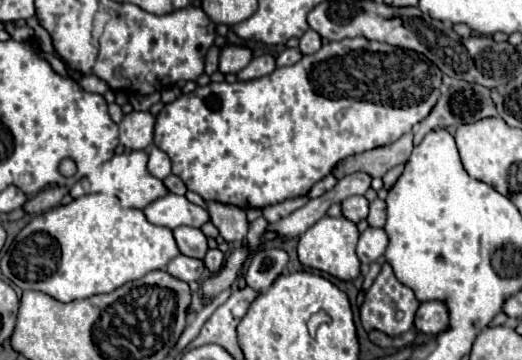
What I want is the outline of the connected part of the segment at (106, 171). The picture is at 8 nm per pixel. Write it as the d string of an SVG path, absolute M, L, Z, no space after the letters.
M131 150L131 152L117 154L109 162L105 162L97 172L93 172L87 178L79 180L71 188L71 196L73 198L79 198L79 196L85 196L85 192L87 194L103 192L103 194L109 194L109 196L119 198L121 206L125 206L125 208L145 208L153 200L157 200L157 198L161 198L161 196L167 194L167 188L163 186L163 182L157 180L157 178L153 178L147 172L147 158L149 156L147 156L145 150Z

